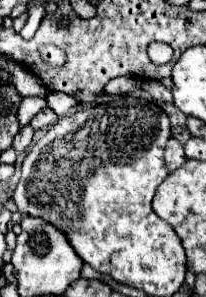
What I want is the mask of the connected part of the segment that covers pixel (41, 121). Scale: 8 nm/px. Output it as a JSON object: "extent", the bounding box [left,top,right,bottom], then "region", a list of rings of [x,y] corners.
{"extent":[31,108,57,130],"region":[[[43,108],[43,110],[31,120],[31,126],[33,126],[35,130],[43,130],[43,128],[55,124],[55,122],[57,122],[57,114],[55,114],[51,108]]]}

